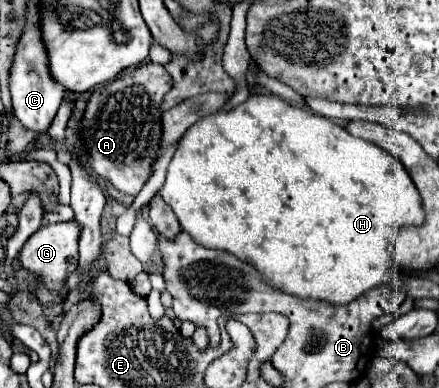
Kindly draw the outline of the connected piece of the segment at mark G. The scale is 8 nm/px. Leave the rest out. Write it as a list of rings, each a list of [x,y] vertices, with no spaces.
[[[78,220],[58,222],[58,224],[44,224],[24,244],[24,248],[20,252],[20,264],[24,268],[28,268],[30,272],[34,272],[34,276],[38,276],[46,284],[46,288],[50,292],[66,296],[68,290],[64,288],[64,280],[76,270],[76,264],[78,264],[76,256],[78,256],[80,232],[82,232],[82,226],[80,226]]]

